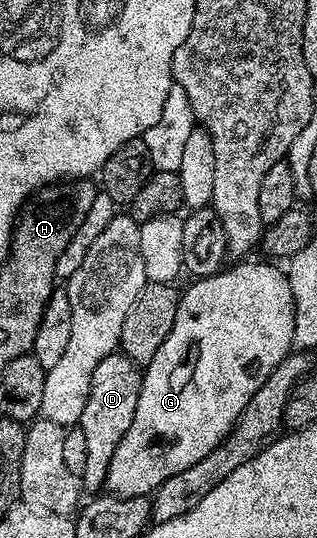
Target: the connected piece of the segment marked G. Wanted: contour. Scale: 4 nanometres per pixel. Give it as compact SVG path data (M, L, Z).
M251 260L235 263L232 269L224 268L212 277L192 280L190 282L192 285L187 290L185 288L182 290L177 307L177 319L173 319L173 331L169 331L165 343L161 343L161 347L157 347L157 355L153 355L153 359L148 361L143 369L141 399L137 399L137 415L133 415L133 423L129 426L129 431L125 431L125 439L121 439L121 443L117 443L117 451L113 451L113 463L109 463L106 488L114 496L147 497L154 494L155 490L161 487L161 483L165 483L165 479L169 479L173 475L181 475L181 471L193 467L193 463L201 463L201 459L205 459L205 455L209 455L209 451L213 451L229 436L241 411L245 411L245 403L249 403L249 399L253 399L257 387L261 387L261 383L265 383L265 379L269 379L269 375L273 375L273 367L277 367L277 363L281 363L288 353L292 352L293 311L295 308L293 307L293 291L289 291L286 272L280 266L279 269L275 266L278 264L269 263L273 265L266 265L263 261Z

